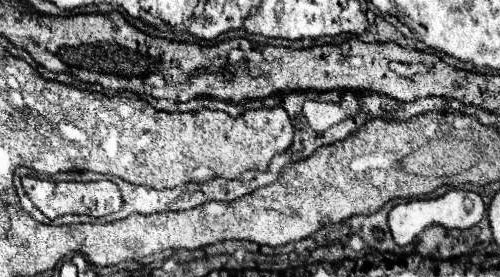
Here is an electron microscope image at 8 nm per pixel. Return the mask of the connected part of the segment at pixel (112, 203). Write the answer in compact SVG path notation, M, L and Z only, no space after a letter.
M24 176L22 184L24 184L30 200L50 220L56 216L62 216L62 214L88 214L88 216L100 218L100 216L106 216L106 214L120 210L124 204L120 188L110 180L98 180L98 182L74 182L74 180L70 180L64 184L64 182L52 182L52 180L40 180L40 178Z

